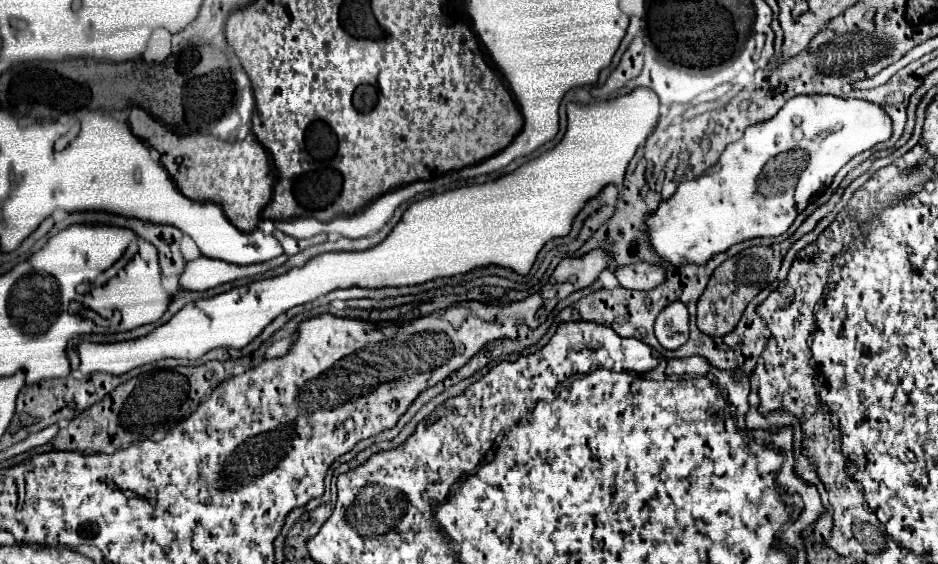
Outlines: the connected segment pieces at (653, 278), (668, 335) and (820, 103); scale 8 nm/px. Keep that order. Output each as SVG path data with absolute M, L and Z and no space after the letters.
M652 264L618 266L614 274L624 288L634 288L634 290L652 290L664 280L664 268Z
M680 302L668 304L656 318L654 324L658 342L668 348L676 350L688 340L688 308Z
M820 94L794 96L774 118L748 126L744 136L738 142L728 144L720 160L708 172L694 180L680 182L678 190L668 200L660 202L656 212L644 220L648 228L648 244L656 256L678 268L682 264L704 266L714 254L726 252L730 246L744 240L780 236L810 204L810 198L830 186L836 172L852 156L888 140L890 134L892 122L878 104Z

